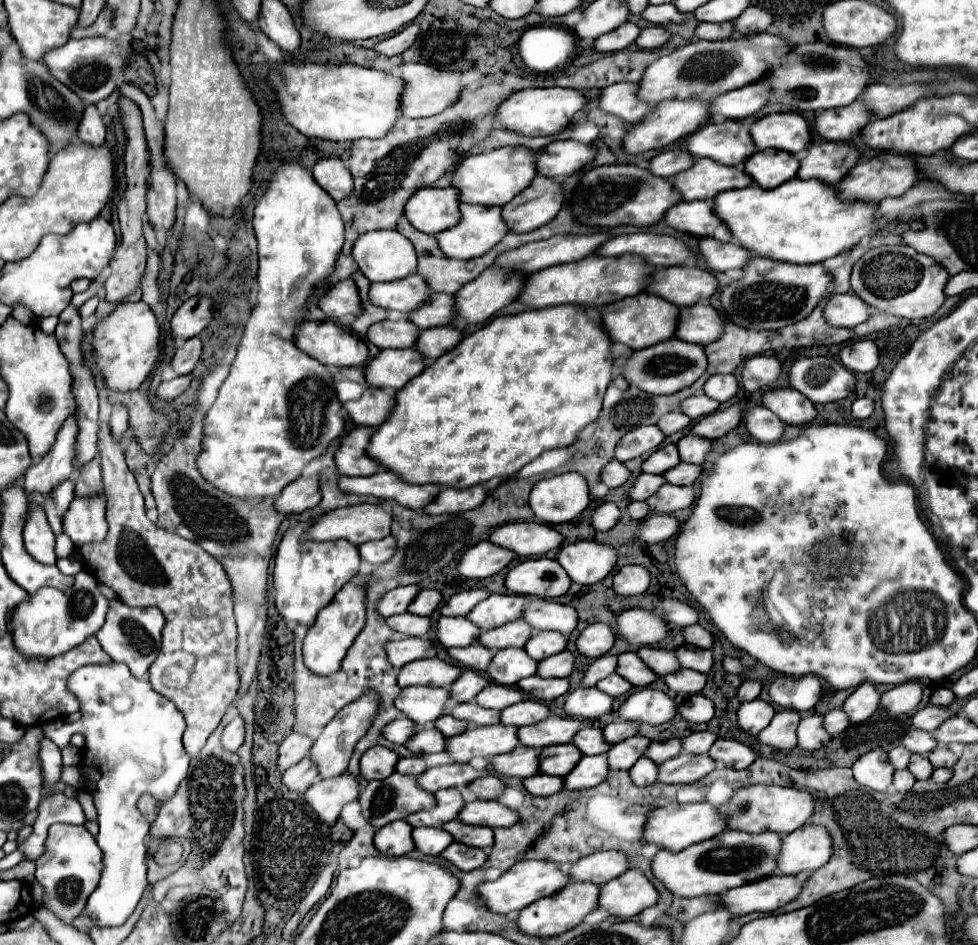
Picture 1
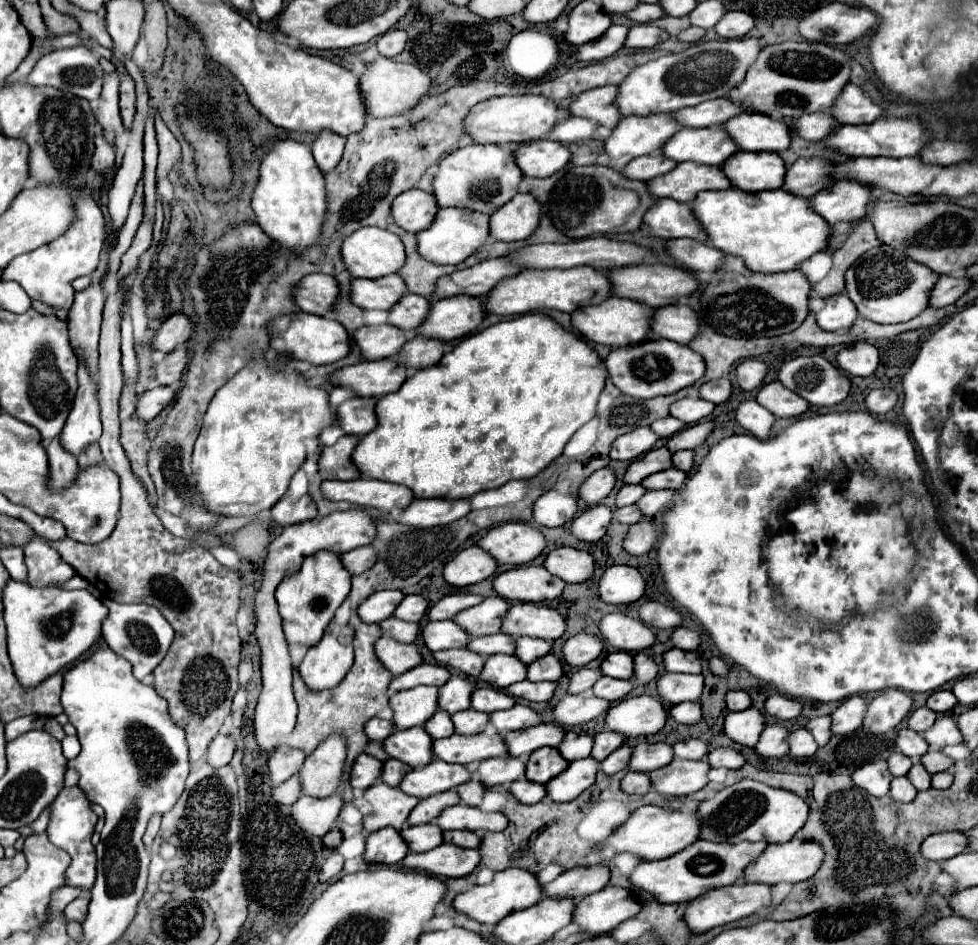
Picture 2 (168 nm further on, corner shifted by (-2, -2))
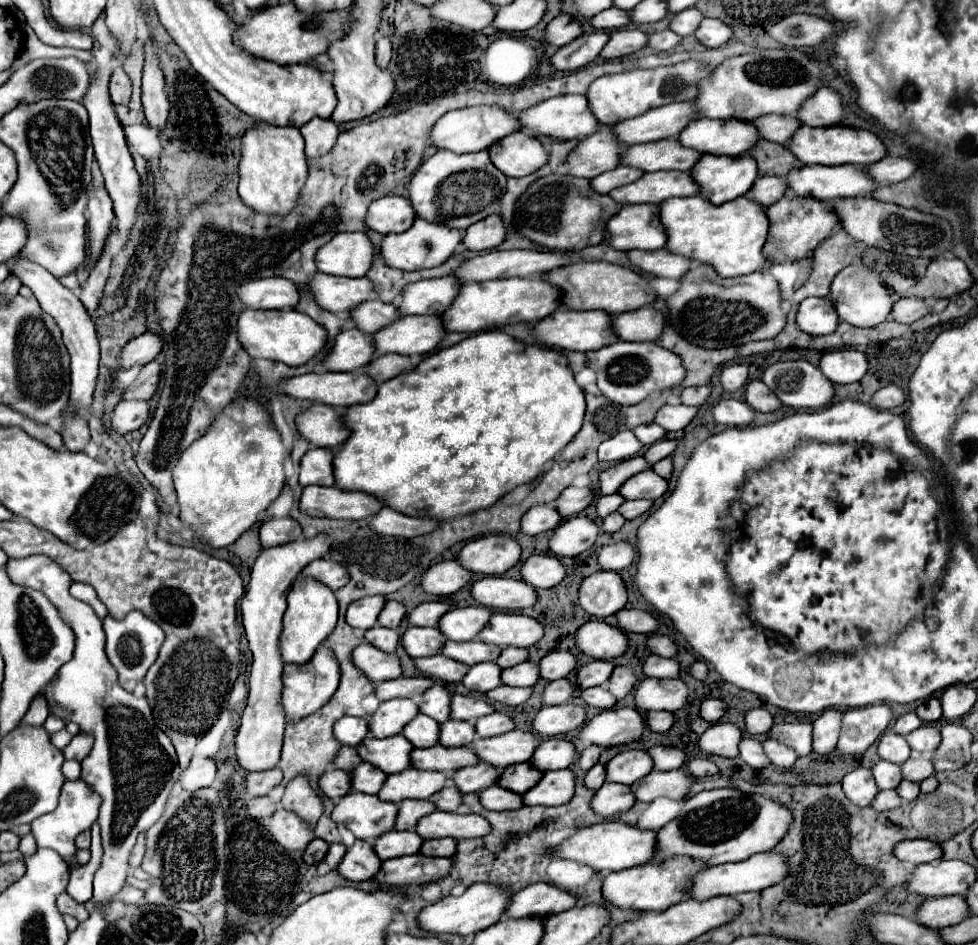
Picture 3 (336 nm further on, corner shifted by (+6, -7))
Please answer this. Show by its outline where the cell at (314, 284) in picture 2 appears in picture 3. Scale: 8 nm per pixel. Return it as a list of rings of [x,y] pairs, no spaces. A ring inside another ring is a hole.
[[[265,278],[265,280],[249,280],[241,284],[237,288],[237,296],[247,308],[287,310],[299,304],[301,290],[291,280]]]

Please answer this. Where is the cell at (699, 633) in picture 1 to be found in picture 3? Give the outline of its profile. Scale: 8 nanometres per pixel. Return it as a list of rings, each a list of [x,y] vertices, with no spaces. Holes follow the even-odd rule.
[[[655,634],[655,636],[651,636],[651,638],[647,640],[647,646],[649,646],[649,650],[651,650],[653,654],[663,656],[663,658],[673,658],[673,656],[677,654],[677,646],[675,646],[675,642],[673,642],[669,636],[659,636],[659,634]]]

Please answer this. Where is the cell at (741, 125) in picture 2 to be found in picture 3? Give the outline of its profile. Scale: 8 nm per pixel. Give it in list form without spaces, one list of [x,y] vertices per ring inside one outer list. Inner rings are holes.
[[[699,118],[681,132],[679,140],[683,146],[701,150],[703,154],[741,156],[757,144],[759,132],[755,124],[743,120]]]

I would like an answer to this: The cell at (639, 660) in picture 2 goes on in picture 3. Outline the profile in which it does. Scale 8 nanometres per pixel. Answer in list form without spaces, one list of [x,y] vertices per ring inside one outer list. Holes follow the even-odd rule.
[[[617,666],[617,668],[613,670],[609,682],[607,682],[607,690],[609,690],[617,700],[621,700],[621,698],[625,698],[625,696],[633,690],[635,684],[637,684],[635,672],[633,672],[631,668],[627,668],[627,666]]]

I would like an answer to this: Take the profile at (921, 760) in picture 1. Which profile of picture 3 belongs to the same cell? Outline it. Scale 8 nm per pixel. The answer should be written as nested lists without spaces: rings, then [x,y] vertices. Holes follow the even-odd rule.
[[[903,780],[903,782],[897,786],[897,792],[899,792],[899,796],[901,796],[905,802],[909,802],[909,800],[913,800],[913,798],[919,796],[919,784],[917,784],[917,782],[911,782],[911,780]]]

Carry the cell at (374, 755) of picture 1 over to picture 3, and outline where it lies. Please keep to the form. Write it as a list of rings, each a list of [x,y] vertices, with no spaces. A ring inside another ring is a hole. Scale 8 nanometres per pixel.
[[[347,770],[325,772],[325,776],[321,776],[319,780],[319,786],[329,798],[343,798],[351,790],[351,772]]]

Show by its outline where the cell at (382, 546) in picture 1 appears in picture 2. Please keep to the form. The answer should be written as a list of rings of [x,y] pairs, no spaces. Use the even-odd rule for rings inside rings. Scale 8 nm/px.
[[[369,545],[367,547],[357,547],[357,549],[341,555],[341,563],[351,575],[359,575],[359,573],[367,571],[373,565],[373,559],[375,559],[375,551]]]

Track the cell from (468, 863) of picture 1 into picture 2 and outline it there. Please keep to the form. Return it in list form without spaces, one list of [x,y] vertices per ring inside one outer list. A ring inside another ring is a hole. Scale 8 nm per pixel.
[[[439,845],[427,853],[407,853],[401,861],[407,869],[419,869],[429,875],[467,877],[479,865],[481,855],[477,849],[461,849],[453,845]]]

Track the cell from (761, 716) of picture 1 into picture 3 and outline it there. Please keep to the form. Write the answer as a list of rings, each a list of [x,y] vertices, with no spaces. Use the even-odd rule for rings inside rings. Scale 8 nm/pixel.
[[[719,722],[713,724],[699,740],[699,746],[707,754],[719,754],[725,758],[739,756],[737,748],[741,742],[741,730],[737,724],[731,722]]]

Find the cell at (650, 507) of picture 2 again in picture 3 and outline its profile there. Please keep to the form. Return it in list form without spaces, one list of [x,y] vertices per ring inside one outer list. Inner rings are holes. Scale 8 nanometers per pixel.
[[[627,500],[627,502],[623,502],[623,504],[619,506],[617,512],[619,512],[621,516],[625,516],[625,520],[633,520],[633,518],[649,512],[651,506],[653,506],[651,500]]]

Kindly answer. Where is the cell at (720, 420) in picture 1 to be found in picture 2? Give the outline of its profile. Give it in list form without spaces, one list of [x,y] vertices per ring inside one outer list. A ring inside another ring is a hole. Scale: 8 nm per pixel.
[[[711,421],[693,425],[689,429],[681,429],[677,435],[673,435],[673,437],[667,439],[665,447],[671,453],[681,451],[681,449],[695,449],[695,447],[699,447],[705,441],[705,437],[711,433],[711,429],[713,429],[713,423]]]

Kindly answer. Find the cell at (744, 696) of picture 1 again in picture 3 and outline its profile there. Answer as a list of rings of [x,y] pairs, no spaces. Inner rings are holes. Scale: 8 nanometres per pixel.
[[[709,698],[701,704],[701,718],[707,720],[707,722],[719,722],[721,716],[727,712],[727,702],[725,700],[715,700],[715,698]]]

